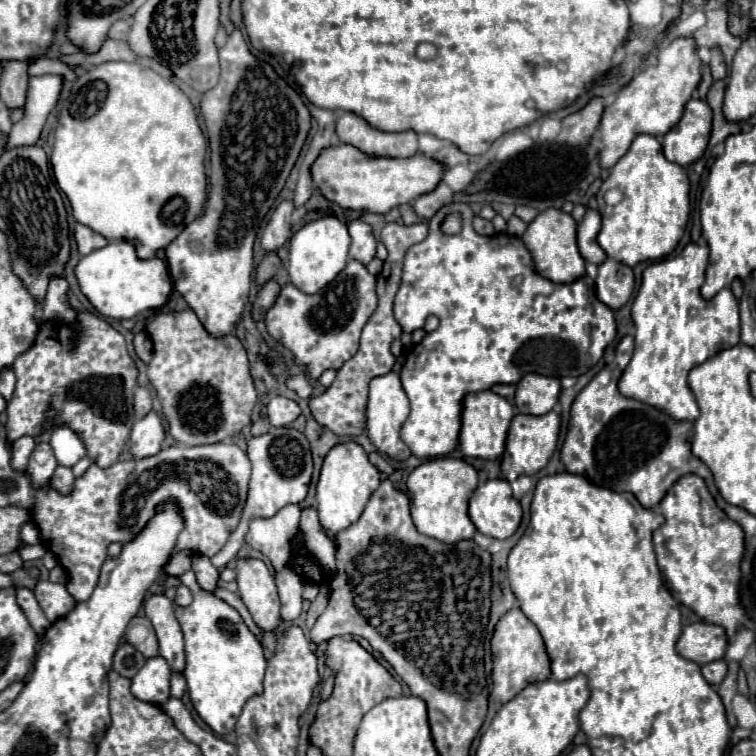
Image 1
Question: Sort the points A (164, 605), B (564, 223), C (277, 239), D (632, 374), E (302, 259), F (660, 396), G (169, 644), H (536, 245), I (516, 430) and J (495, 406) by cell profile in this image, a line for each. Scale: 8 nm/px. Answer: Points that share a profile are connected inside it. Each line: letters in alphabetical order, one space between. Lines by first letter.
A G
B H
C
D F
E
I
J

